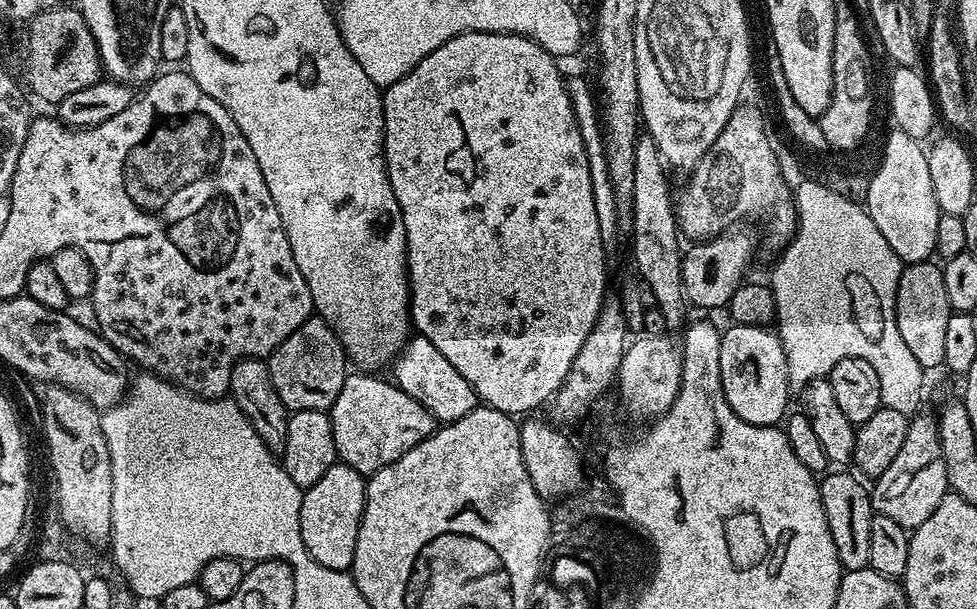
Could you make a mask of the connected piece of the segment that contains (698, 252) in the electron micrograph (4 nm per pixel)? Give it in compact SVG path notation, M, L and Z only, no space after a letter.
M729 230L712 237L693 243L692 248L683 249L680 262L682 264L682 286L684 298L693 309L720 308L723 309L730 302L734 290L745 283L744 271L752 260L752 236L748 232Z

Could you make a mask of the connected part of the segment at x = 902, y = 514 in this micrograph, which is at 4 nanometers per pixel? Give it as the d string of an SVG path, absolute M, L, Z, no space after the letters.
M915 415L909 421L905 441L897 457L873 481L874 486L870 490L873 511L879 516L893 519L909 530L926 522L949 491L938 422L933 415L924 415Z

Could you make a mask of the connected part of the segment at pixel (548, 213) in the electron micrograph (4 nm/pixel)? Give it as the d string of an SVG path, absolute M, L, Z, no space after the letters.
M457 31L457 34L456 34L456 36L455 36L455 37L454 37L454 38L450 38L450 42L446 42L446 43L445 43L445 44L443 44L443 45L442 45L442 46L438 46L438 50L434 50L434 54L426 54L426 58L422 58L422 62L418 62L418 66L414 66L414 67L413 67L413 68L411 68L411 70L409 70L409 71L408 71L408 72L407 72L407 74L405 74L405 76L403 76L403 77L402 77L402 78L398 78L398 82L394 82L394 83L393 83L393 84L389 84L389 85L387 85L387 87L385 87L385 88L384 88L384 89L383 89L383 92L382 92L382 95L383 95L383 97L384 97L384 161L385 161L385 162L386 162L386 170L387 170L387 171L388 171L388 177L389 177L389 178L390 178L390 186L391 186L391 187L392 187L392 189L393 189L393 190L394 190L394 198L398 198L398 206L399 206L399 207L400 207L400 209L401 209L401 210L402 210L402 222L403 222L403 223L404 223L404 225L405 225L405 226L406 226L406 250L407 250L407 251L408 251L408 306L409 306L409 309L410 309L410 324L411 324L411 327L412 327L412 328L413 328L413 329L415 329L415 331L416 331L416 332L417 332L417 333L419 333L419 335L422 335L422 336L425 336L425 337L426 337L426 338L430 338L430 342L434 342L434 346L435 346L435 348L436 348L436 349L438 349L438 350L439 350L439 352L441 352L441 353L442 353L442 355L444 355L444 357L446 357L446 359L448 359L448 361L450 361L450 362L451 362L451 363L452 363L452 364L453 364L453 366L454 366L454 370L458 370L458 374L462 374L462 378L466 378L466 382L470 382L470 386L471 386L471 387L472 387L472 389L474 389L474 391L475 391L475 392L476 392L476 398L477 398L477 401L480 401L480 402L483 402L483 403L484 403L484 404L485 404L485 405L487 405L487 407L490 407L490 408L497 408L497 409L498 409L498 411L499 411L499 412L507 412L507 413L509 413L509 414L517 414L517 413L516 413L516 412L528 412L528 413L524 413L524 414L532 414L532 413L535 413L535 412L532 412L532 411L534 411L534 410L535 410L535 408L536 408L536 407L538 407L538 406L539 406L539 404L544 404L544 403L546 403L546 405L547 405L547 404L548 404L548 403L549 403L549 401L551 401L551 400L552 400L552 399L553 399L553 397L554 397L554 396L555 396L555 394L556 394L556 392L557 392L557 391L558 391L558 390L559 390L559 388L560 388L560 387L561 387L561 386L562 386L562 384L563 384L563 380L564 380L564 379L565 379L565 378L566 378L566 376L567 376L567 374L569 374L569 373L570 373L570 368L571 368L571 366L572 366L572 365L573 365L573 363L574 363L574 358L576 358L576 357L577 357L577 355L578 355L578 352L579 352L579 350L581 350L581 348L582 348L582 346L583 346L583 343L584 343L584 342L586 342L586 338L587 338L587 337L588 337L588 335L589 335L589 334L590 334L590 330L594 330L594 322L598 322L598 314L599 314L599 313L600 313L600 311L601 311L601 310L602 310L602 306L603 306L603 305L604 305L604 304L605 304L605 302L606 302L606 295L605 295L605 296L604 296L604 291L606 291L606 290L607 290L607 288L608 288L608 264L607 264L607 262L606 262L606 261L604 261L604 259L606 259L606 253L605 253L605 250L604 250L604 247L603 247L603 246L602 246L602 237L600 237L600 235L599 235L599 234L598 234L598 213L596 213L596 211L594 211L594 190L590 190L590 165L588 165L588 164L587 164L587 163L586 163L586 146L582 146L582 134L578 134L578 122L577 122L577 121L576 121L576 115L575 115L575 114L574 114L574 106L573 106L573 105L572 105L572 99L571 99L571 98L570 98L570 94L569 94L569 93L568 93L568 85L567 85L567 83L566 83L566 76L563 76L563 74L562 74L562 73L560 73L560 68L559 68L559 66L558 66L558 65L556 65L556 64L559 64L559 63L558 63L558 60L557 60L557 57L555 57L555 56L551 56L551 54L550 54L550 53L548 53L548 52L547 52L547 51L546 51L546 49L545 49L545 48L544 48L544 47L542 47L542 45L540 45L540 44L539 44L539 42L537 42L537 40L532 40L532 39L530 39L530 38L529 38L529 37L528 37L528 36L511 36L511 34L510 34L510 33L509 33L509 32L461 32L461 31Z

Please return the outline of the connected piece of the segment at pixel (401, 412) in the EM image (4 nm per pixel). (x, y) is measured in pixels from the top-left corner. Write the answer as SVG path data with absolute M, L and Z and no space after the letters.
M364 370L349 374L328 412L339 463L358 470L365 478L402 458L406 450L414 450L418 442L433 436L438 427L438 421L426 406L414 402L414 398L391 379L383 380L376 375L380 374L369 374Z

